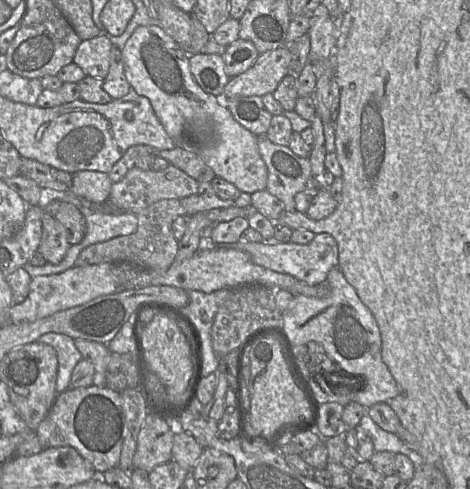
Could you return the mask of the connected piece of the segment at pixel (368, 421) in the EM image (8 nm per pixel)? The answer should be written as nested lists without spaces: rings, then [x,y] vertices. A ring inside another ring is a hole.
[[[368,410],[366,414],[361,418],[361,421],[358,427],[362,431],[362,435],[367,435],[371,438],[374,446],[375,451],[389,451],[393,454],[404,454],[408,456],[414,463],[415,463],[415,470],[416,470],[416,459],[418,459],[418,453],[408,448],[403,441],[397,436],[397,434],[387,432],[379,427],[369,416]]]

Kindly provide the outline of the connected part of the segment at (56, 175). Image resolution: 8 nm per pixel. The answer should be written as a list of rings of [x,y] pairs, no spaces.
[[[21,157],[19,175],[33,180],[41,188],[55,191],[68,191],[72,177],[72,174],[68,172],[23,157]]]

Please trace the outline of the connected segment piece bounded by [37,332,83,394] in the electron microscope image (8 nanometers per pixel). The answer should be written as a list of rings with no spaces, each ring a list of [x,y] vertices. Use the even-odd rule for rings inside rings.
[[[51,332],[42,335],[37,341],[55,349],[58,359],[56,389],[58,394],[68,390],[73,369],[83,359],[74,339],[66,334]]]

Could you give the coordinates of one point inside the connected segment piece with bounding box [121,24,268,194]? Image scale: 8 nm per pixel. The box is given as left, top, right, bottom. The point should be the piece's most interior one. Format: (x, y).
(155, 65)

